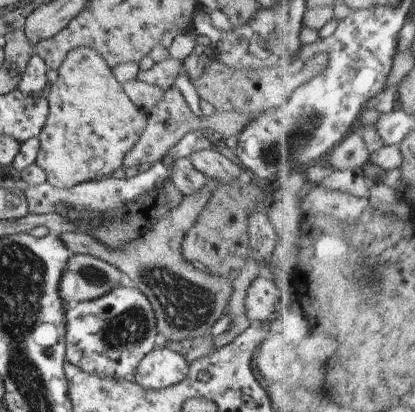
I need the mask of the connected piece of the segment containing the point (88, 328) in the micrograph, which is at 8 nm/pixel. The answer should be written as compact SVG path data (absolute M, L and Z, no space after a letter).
M120 284L95 300L67 310L65 318L65 359L88 373L132 379L142 358L155 345L157 319L152 304L137 287Z

